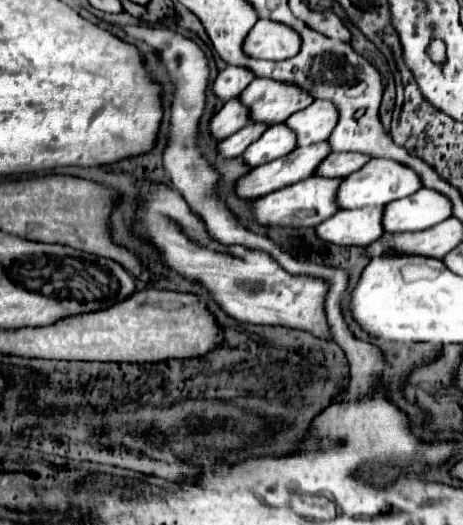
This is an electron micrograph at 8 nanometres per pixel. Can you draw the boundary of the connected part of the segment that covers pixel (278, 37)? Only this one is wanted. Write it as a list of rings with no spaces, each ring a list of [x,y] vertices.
[[[259,20],[243,42],[243,52],[259,60],[285,60],[299,52],[299,36],[289,26]]]

